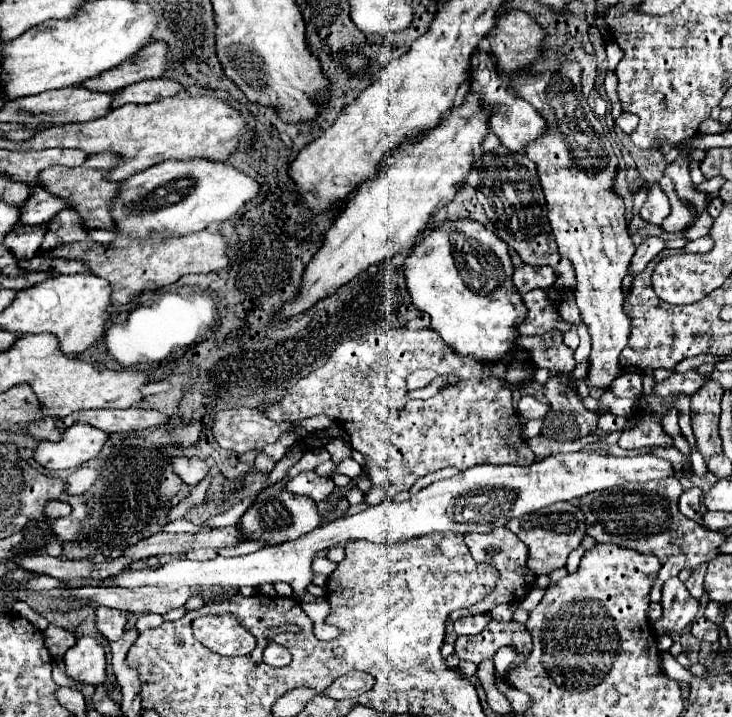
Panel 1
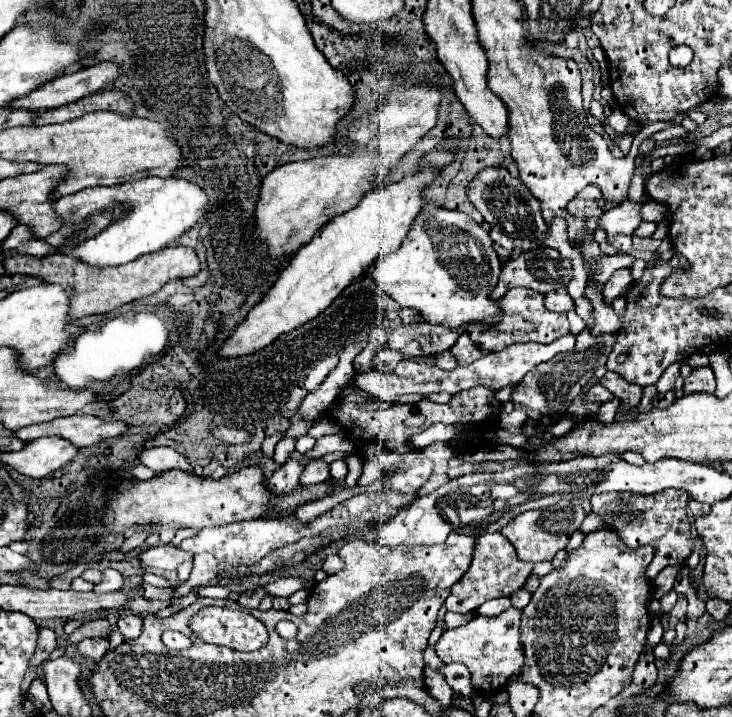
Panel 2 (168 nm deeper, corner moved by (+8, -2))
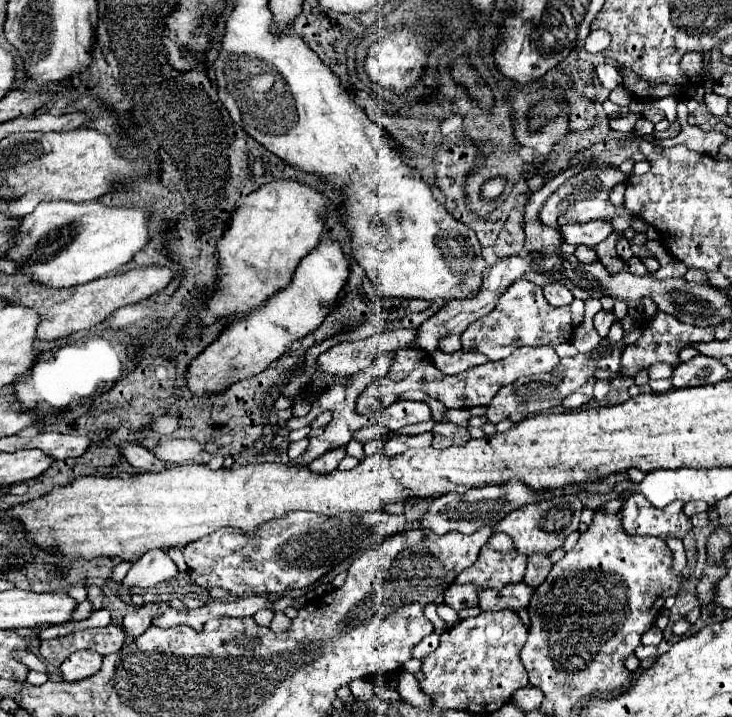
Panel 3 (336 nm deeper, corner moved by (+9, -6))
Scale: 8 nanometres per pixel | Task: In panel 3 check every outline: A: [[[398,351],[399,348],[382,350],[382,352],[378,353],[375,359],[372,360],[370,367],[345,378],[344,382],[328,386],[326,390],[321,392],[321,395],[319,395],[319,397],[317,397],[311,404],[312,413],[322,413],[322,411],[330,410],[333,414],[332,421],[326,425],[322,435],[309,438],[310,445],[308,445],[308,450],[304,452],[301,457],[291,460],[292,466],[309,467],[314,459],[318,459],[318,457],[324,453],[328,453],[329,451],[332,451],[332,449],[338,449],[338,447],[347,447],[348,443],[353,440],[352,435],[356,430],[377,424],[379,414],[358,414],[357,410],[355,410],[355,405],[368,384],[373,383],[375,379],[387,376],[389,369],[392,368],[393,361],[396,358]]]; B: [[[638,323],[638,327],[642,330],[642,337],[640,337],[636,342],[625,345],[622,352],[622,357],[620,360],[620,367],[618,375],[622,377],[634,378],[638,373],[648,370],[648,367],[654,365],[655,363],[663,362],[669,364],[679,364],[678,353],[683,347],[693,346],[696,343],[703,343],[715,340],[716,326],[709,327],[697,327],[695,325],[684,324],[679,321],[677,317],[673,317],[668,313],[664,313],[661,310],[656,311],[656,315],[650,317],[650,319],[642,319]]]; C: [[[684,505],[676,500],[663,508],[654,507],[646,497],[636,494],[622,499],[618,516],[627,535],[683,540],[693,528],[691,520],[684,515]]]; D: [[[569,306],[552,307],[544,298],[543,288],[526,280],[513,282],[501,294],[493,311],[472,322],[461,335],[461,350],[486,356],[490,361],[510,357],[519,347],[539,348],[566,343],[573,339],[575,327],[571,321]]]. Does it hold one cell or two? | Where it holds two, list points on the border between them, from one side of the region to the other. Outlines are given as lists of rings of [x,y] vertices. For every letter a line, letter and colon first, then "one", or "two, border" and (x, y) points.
A: one
B: one
C: one
D: one

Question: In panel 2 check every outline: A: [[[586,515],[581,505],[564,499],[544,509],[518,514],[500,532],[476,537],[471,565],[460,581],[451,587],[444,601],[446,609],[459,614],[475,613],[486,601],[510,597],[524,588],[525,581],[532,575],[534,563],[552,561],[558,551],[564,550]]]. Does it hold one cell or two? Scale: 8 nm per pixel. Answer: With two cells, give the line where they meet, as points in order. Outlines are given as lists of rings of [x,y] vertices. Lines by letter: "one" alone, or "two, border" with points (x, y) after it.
A: two, border (500, 531), (510, 542), (521, 560), (533, 563)

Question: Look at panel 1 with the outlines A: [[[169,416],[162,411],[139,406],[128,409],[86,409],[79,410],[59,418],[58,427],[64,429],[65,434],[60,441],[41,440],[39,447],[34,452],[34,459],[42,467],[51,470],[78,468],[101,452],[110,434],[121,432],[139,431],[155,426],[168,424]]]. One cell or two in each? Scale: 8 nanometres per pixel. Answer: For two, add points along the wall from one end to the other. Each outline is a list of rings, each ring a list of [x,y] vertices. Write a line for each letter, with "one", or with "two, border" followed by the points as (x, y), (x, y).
A: two, border (64, 429), (76, 422), (86, 422), (105, 430), (109, 434)

